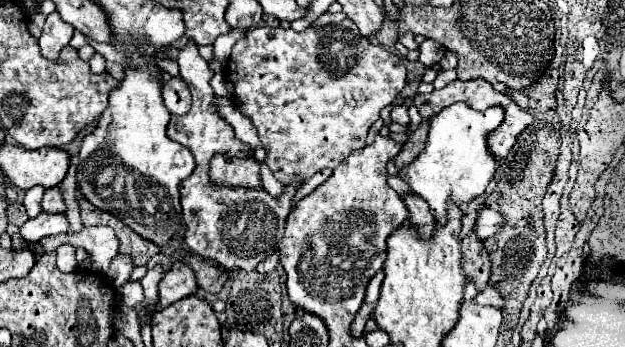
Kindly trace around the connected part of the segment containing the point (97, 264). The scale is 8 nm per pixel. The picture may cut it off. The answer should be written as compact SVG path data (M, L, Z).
M93 226L83 228L77 234L59 234L57 236L44 237L38 242L45 253L55 251L61 244L73 244L81 246L91 256L91 270L93 272L105 272L111 266L111 260L117 256L117 236L113 230L105 226Z

